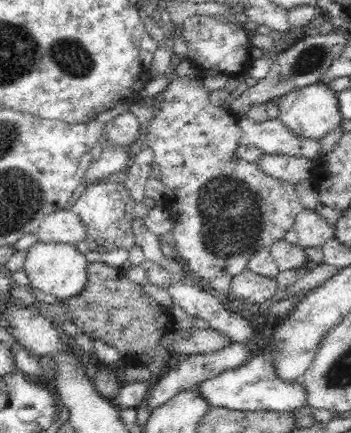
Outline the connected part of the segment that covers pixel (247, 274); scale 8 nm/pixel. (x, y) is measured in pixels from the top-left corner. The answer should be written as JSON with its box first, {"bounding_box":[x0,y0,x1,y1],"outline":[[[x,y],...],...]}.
{"bounding_box":[228,270,279,304],"outline":[[[249,270],[237,274],[231,279],[228,294],[250,304],[261,304],[271,300],[279,284],[275,278],[261,276]]]}

